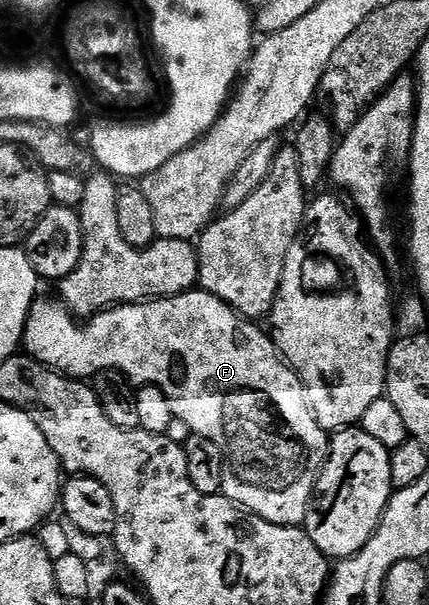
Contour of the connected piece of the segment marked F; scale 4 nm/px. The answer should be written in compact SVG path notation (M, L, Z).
M194 290L192 292L185 292L181 296L166 296L159 300L151 300L148 302L142 302L140 304L119 304L112 308L106 308L97 313L95 316L88 317L82 323L78 317L74 316L72 312L69 311L68 308L65 307L64 303L60 299L54 298L54 300L41 300L42 298L34 299L33 305L29 308L29 317L27 318L27 322L25 323L25 334L23 337L23 348L28 355L32 356L34 360L38 360L43 366L47 366L51 369L52 372L60 372L62 376L69 376L73 380L79 380L82 382L88 381L95 374L99 374L103 370L111 370L112 368L116 370L116 372L122 372L122 374L128 378L134 385L137 386L152 386L154 388L158 388L159 390L163 390L163 394L167 394L167 398L171 402L171 410L173 411L174 417L178 421L181 420L183 423L189 427L188 431L195 436L202 436L203 438L211 438L211 442L215 442L215 446L219 446L219 450L221 451L221 455L225 457L225 465L223 466L223 486L221 487L221 492L226 496L227 499L233 501L234 504L245 509L246 513L258 516L259 518L263 518L267 522L271 522L272 524L287 524L290 526L301 526L305 523L305 515L307 514L307 510L309 509L309 501L313 498L313 489L317 486L317 478L321 474L321 466L325 463L325 457L329 454L329 441L330 437L327 435L325 429L321 428L315 422L315 418L313 417L313 411L311 410L311 406L307 402L307 394L305 393L305 387L301 385L301 380L297 376L297 373L293 371L292 368L289 367L288 364L285 363L284 359L279 355L277 351L277 345L273 343L272 339L268 335L265 335L259 331L256 326L256 323L251 320L245 319L245 317L240 316L238 312L236 312L231 306L227 306L220 300L219 298L215 298L211 295L210 292L204 290Z

